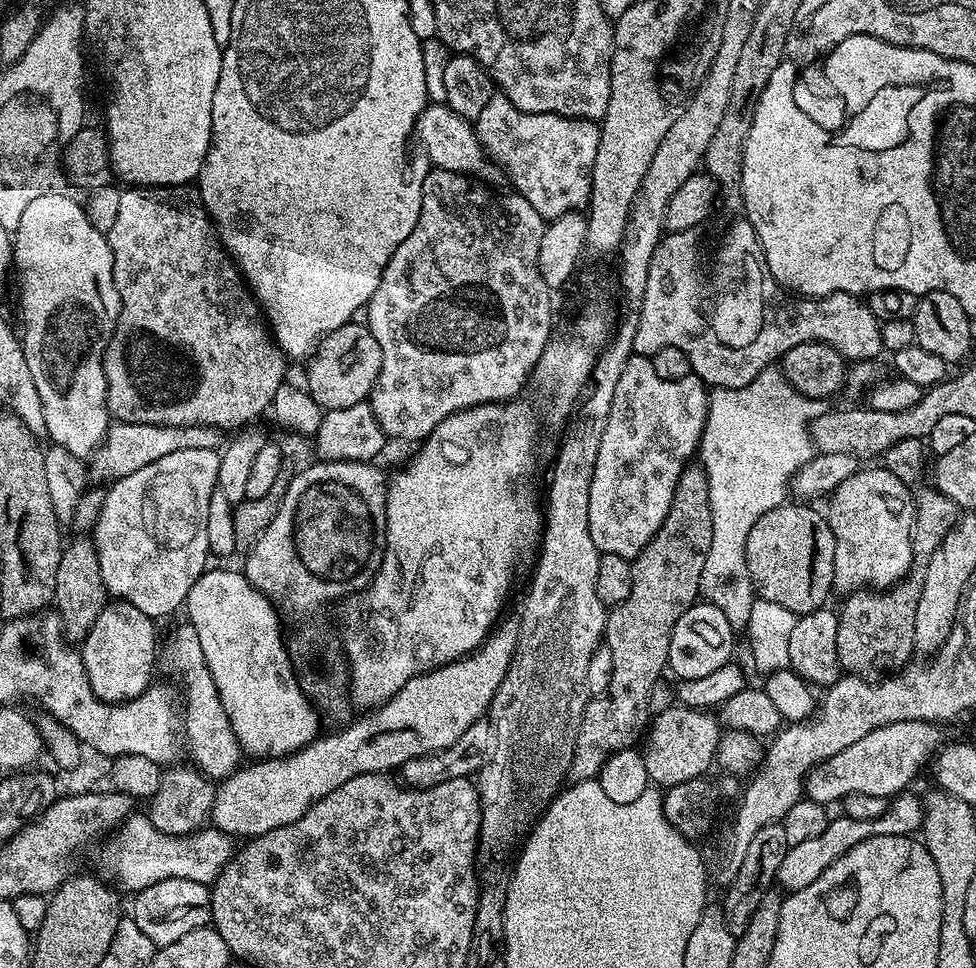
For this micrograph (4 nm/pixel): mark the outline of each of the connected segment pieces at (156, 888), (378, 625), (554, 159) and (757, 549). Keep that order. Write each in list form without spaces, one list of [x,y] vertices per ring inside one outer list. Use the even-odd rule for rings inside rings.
[[[170,878],[135,893],[130,918],[158,946],[178,942],[182,934],[205,927],[212,919],[212,894],[207,884],[186,878]]]
[[[517,398],[507,402],[493,402],[490,404],[479,404],[477,408],[467,408],[461,412],[450,414],[434,431],[428,435],[428,439],[419,445],[420,453],[397,474],[396,477],[387,481],[388,497],[384,505],[386,506],[386,542],[384,543],[384,557],[382,566],[376,572],[376,576],[371,585],[359,593],[351,601],[348,613],[344,616],[344,640],[342,647],[348,662],[350,673],[350,696],[360,710],[368,710],[373,706],[385,704],[391,696],[412,676],[417,675],[416,655],[420,648],[427,644],[433,644],[440,648],[436,652],[437,665],[447,664],[450,660],[458,660],[461,656],[467,656],[469,652],[480,647],[487,638],[489,632],[496,627],[501,619],[500,607],[508,600],[508,591],[512,588],[512,571],[516,568],[516,559],[520,556],[520,551],[524,547],[535,549],[542,536],[542,512],[536,509],[526,497],[520,493],[520,479],[528,472],[528,467],[532,464],[532,447],[536,444],[536,420],[532,417],[532,412],[523,404],[523,399]],[[444,444],[457,444],[464,448],[465,456],[461,460],[451,460],[444,453]]]
[[[494,94],[490,98],[490,102],[486,102],[482,114],[478,114],[474,127],[476,137],[480,139],[480,147],[491,159],[493,156],[504,167],[505,172],[512,179],[511,187],[519,192],[522,198],[526,198],[526,202],[530,202],[530,206],[534,206],[534,210],[538,210],[538,214],[544,217],[545,221],[557,220],[559,216],[567,212],[587,209],[588,202],[592,199],[592,171],[594,170],[594,158],[598,158],[598,142],[600,141],[600,125],[597,121],[573,120],[571,116],[558,116],[549,112],[523,112],[518,110],[518,106],[514,106],[514,102],[510,102],[510,98],[506,98],[502,94]]]
[[[785,502],[774,510],[766,510],[747,535],[745,560],[748,576],[752,579],[755,595],[766,602],[774,602],[796,614],[797,617],[810,614],[829,603],[828,595],[834,589],[834,530],[830,530],[827,515],[808,502]]]

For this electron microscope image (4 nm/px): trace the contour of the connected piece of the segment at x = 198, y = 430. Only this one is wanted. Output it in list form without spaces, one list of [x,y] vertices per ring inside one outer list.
[[[116,422],[104,435],[103,444],[90,457],[90,476],[96,482],[121,480],[126,478],[126,474],[134,474],[134,470],[142,470],[142,466],[150,466],[150,462],[158,462],[158,458],[166,458],[166,454],[174,454],[178,450],[219,449],[222,444],[220,436],[222,436],[221,429],[211,428],[205,424],[150,426]]]

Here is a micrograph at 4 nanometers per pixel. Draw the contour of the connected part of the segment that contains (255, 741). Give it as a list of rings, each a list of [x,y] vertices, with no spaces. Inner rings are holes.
[[[215,567],[211,570],[206,570],[202,575],[200,575],[198,582],[194,582],[194,586],[190,590],[190,594],[188,595],[188,599],[186,601],[186,613],[188,612],[188,616],[186,616],[187,623],[192,624],[194,626],[194,630],[198,634],[198,642],[200,643],[202,654],[206,658],[206,666],[214,678],[214,686],[218,690],[220,701],[226,710],[228,721],[234,730],[236,741],[240,743],[241,749],[243,749],[247,755],[249,752],[249,757],[252,758],[291,756],[292,753],[298,751],[299,748],[305,748],[311,740],[317,739],[318,733],[321,729],[319,730],[320,720],[316,717],[315,710],[312,709],[312,707],[314,707],[313,701],[306,695],[298,679],[297,669],[294,667],[292,657],[288,651],[286,636],[283,636],[283,634],[280,633],[281,613],[269,597],[261,594],[261,592],[256,589],[250,581],[248,581],[248,577],[244,575],[243,571],[236,570],[236,572],[231,572],[228,568],[214,568]]]

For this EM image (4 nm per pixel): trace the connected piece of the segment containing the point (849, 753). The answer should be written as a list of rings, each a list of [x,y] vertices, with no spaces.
[[[925,720],[890,722],[870,730],[870,734],[850,742],[846,750],[838,750],[830,758],[815,764],[804,778],[802,792],[805,797],[825,806],[842,802],[854,794],[874,794],[885,798],[903,793],[904,788],[940,751],[946,737],[940,733],[939,723],[931,724]]]

